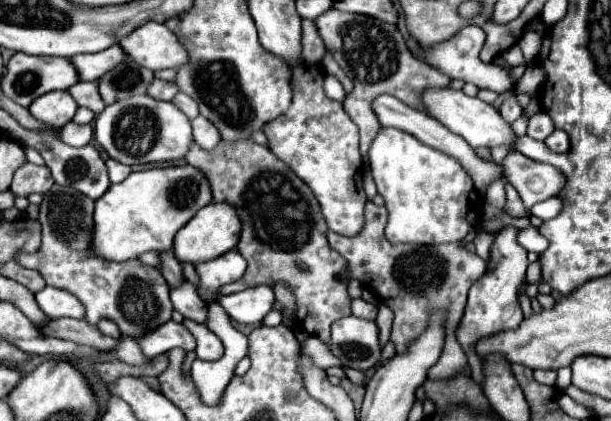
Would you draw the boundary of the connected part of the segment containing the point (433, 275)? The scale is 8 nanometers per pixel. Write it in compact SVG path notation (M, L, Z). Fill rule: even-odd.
M369 201L365 205L365 225L357 235L343 237L333 231L327 231L327 239L329 245L347 259L349 279L357 279L367 289L377 291L379 297L393 309L395 321L393 321L391 339L397 351L403 351L405 343L413 341L425 329L429 311L443 307L449 311L447 337L445 337L443 355L439 357L435 367L429 369L429 379L449 381L461 375L471 375L467 355L461 343L457 341L455 331L465 311L467 291L473 285L473 281L485 273L487 263L477 253L469 253L467 249L463 249L459 243L445 243L437 247L417 247L417 245L393 247L383 235L385 223L387 223L387 209L377 207L375 203Z

